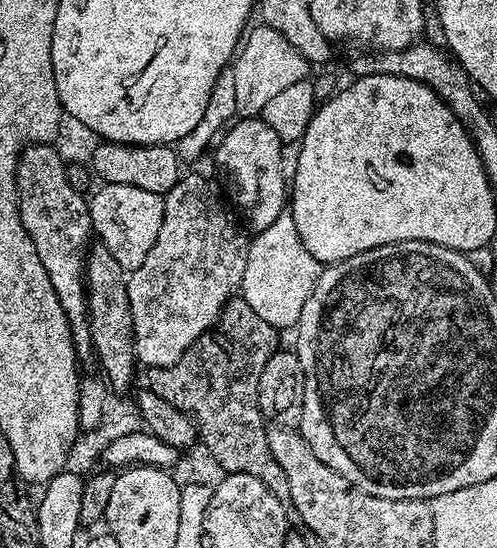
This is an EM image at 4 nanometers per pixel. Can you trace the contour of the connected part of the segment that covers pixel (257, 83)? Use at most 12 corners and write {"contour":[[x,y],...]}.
{"contour":[[265,25],[232,60],[236,109],[261,116],[271,97],[308,75],[306,59]]}

